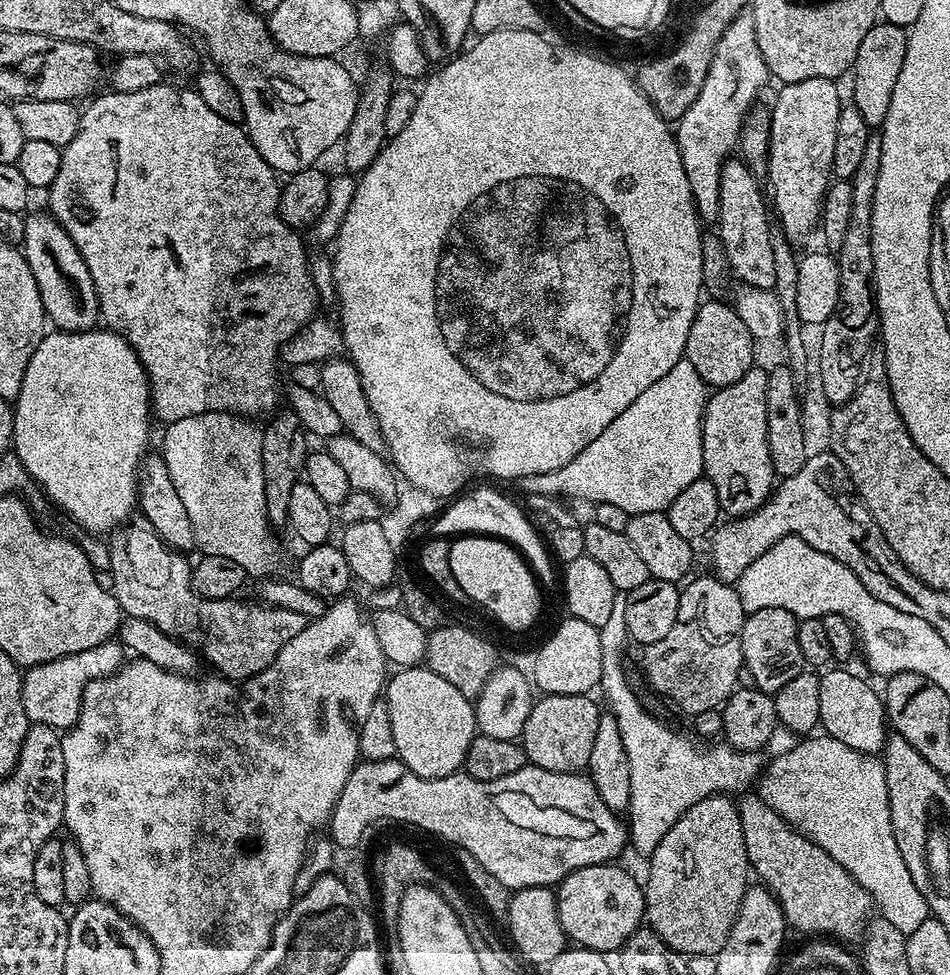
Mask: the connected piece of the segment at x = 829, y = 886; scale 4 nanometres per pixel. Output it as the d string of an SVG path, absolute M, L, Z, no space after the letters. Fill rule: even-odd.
M757 794L741 795L738 807L751 871L759 883L772 891L782 906L785 921L800 932L823 934L844 942L863 937L874 912L871 894L860 888L859 882L822 846L793 828Z

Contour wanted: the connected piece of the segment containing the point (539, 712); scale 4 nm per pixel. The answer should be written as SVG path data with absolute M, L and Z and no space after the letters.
M544 694L533 703L530 718L526 718L526 726L518 738L519 743L524 745L524 753L531 767L541 768L547 772L577 774L587 769L602 713L601 705L596 705L592 699L591 695Z

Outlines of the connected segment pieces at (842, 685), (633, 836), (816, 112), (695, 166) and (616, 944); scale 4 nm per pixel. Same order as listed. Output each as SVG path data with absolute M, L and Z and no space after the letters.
M836 666L833 672L825 671L820 676L818 690L819 727L827 735L850 746L853 750L876 754L884 747L884 741L890 735L890 725L884 710L881 693L876 692L860 676L847 672L847 667Z
M616 603L614 614L610 614L606 626L599 630L602 678L598 688L604 691L603 703L607 711L617 719L630 762L630 798L626 811L630 848L641 858L647 858L654 854L654 850L658 850L658 842L666 838L666 830L670 830L670 826L674 826L674 822L678 822L678 818L682 818L690 806L702 802L702 798L717 794L740 794L751 789L760 779L766 760L760 752L743 752L727 742L700 743L691 735L683 736L670 725L663 724L658 717L651 716L636 701L636 692L620 661L624 643L630 640L623 603Z
M806 78L806 82L785 84L779 90L776 101L770 104L772 125L770 126L770 142L768 143L768 171L766 179L772 187L770 204L774 216L780 219L779 227L790 242L797 242L803 236L817 231L820 223L820 212L824 209L824 196L828 193L828 185L833 179L832 163L834 162L835 142L837 141L838 118L842 101L836 89L836 80L826 78Z
M745 10L726 26L722 38L718 38L718 46L714 50L714 56L710 58L710 70L706 70L706 82L702 82L702 90L698 90L694 106L690 106L690 110L686 110L686 114L682 114L682 118L674 124L678 154L682 154L682 170L686 170L686 182L690 182L690 194L696 203L696 214L705 225L715 225L720 219L718 186L722 186L722 166L737 151L744 122L748 119L748 113L753 111L757 103L755 100L759 98L767 80L770 80L770 73L762 58L762 50L758 50L754 18L751 11Z
M609 862L579 868L560 881L555 889L558 918L562 922L562 930L568 935L573 945L589 948L595 952L616 954L645 923L644 889L641 881L639 879L636 881L626 869L619 868L618 865L619 863Z

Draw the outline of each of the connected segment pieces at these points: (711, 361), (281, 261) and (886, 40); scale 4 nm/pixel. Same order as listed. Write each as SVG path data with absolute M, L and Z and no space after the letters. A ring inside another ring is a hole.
M708 298L696 309L694 322L690 322L690 330L684 337L683 359L698 370L705 385L713 389L725 388L738 382L738 378L754 366L752 347L754 341L750 330L746 330L746 322L738 318L731 303L720 298Z
M157 82L154 86L150 86L146 90L134 90L133 92L114 92L108 90L105 92L105 96L97 95L91 101L93 104L88 109L85 107L81 111L78 134L74 134L74 138L70 138L68 145L61 151L62 166L58 166L58 178L54 178L52 187L47 189L46 192L46 196L48 196L47 211L62 225L66 230L66 234L70 234L70 238L74 238L74 246L78 246L78 250L90 270L90 278L94 278L96 297L100 303L101 321L111 331L126 337L129 346L138 354L138 358L142 362L142 366L149 378L148 388L152 391L152 410L155 419L164 420L163 423L165 425L178 422L182 418L190 418L191 416L206 414L207 412L235 412L237 416L245 418L257 418L256 416L262 415L263 412L270 412L269 414L275 413L278 408L276 407L276 403L280 400L280 380L276 377L276 364L278 365L278 361L281 359L280 348L292 336L302 331L305 324L317 315L316 304L319 305L321 303L320 295L316 293L316 287L314 286L310 255L308 256L303 242L300 241L301 233L297 229L290 227L280 216L281 177L266 162L266 158L262 158L262 154L258 154L258 150L252 144L247 131L240 124L226 122L226 118L218 118L218 114L214 114L214 110L210 110L210 106L206 106L206 102L202 102L202 98L191 87L175 88L172 84Z
M877 22L870 30L866 30L866 38L862 38L862 46L858 46L856 60L850 69L850 104L857 108L870 126L883 125L886 110L890 110L890 98L894 94L894 85L898 82L898 73L902 70L902 62L906 58L908 34L908 28Z

